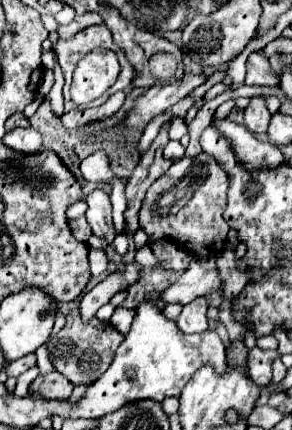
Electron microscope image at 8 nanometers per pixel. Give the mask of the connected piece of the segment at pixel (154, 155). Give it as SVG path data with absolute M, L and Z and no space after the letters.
M169 122L161 128L161 132L153 140L153 144L141 154L137 168L127 178L127 186L125 186L127 210L125 210L125 230L123 230L123 234L127 234L127 236L131 236L139 230L137 212L141 208L141 202L143 202L147 188L171 166L171 160L163 158L163 146L169 142L167 128L169 128Z

